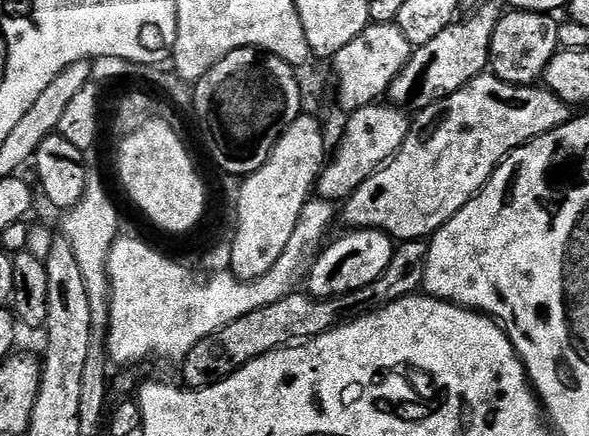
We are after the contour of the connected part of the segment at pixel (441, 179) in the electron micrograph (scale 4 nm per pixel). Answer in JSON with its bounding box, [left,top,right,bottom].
[342,72,569,240]

